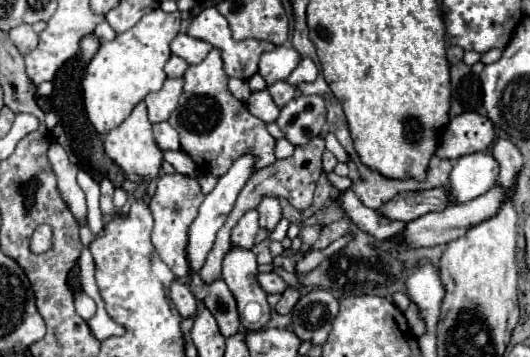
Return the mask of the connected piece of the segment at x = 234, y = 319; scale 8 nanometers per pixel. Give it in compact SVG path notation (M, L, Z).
M194 274L192 282L190 282L190 290L214 314L224 338L230 338L230 336L234 336L240 330L236 300L230 294L230 290L228 290L224 280L218 280L218 282L212 282L210 286L206 286L198 278L198 274Z

